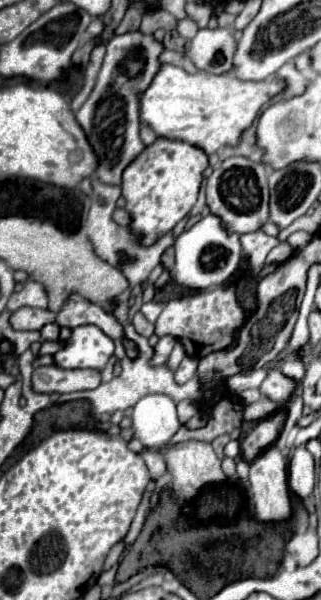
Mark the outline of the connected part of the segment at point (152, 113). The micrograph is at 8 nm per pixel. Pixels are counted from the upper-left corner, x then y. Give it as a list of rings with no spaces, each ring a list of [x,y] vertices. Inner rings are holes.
[[[163,64],[151,86],[141,96],[141,122],[151,126],[157,136],[185,140],[201,146],[207,154],[215,154],[219,148],[237,146],[241,134],[253,126],[261,106],[285,88],[287,82],[277,76],[259,82],[245,82],[231,74],[189,74],[179,66]]]

